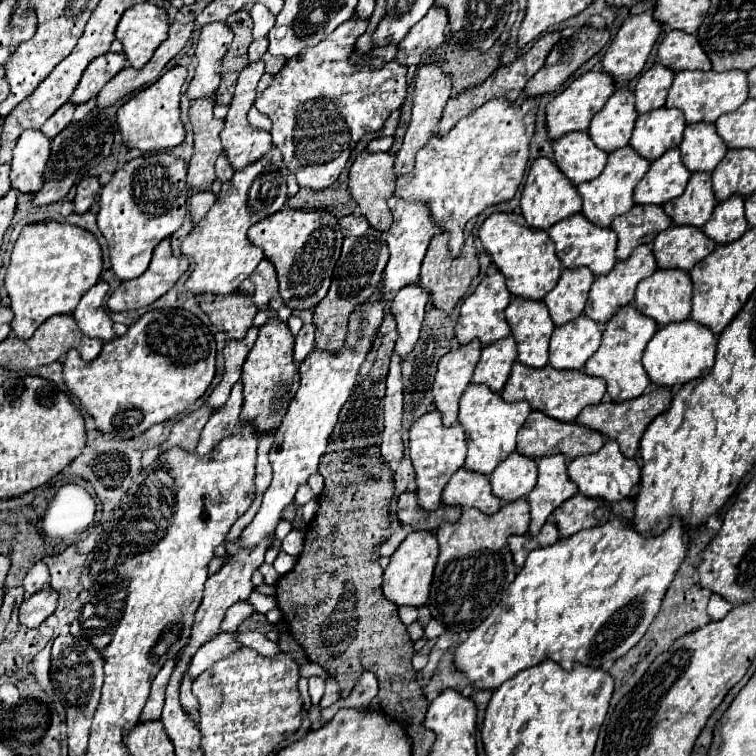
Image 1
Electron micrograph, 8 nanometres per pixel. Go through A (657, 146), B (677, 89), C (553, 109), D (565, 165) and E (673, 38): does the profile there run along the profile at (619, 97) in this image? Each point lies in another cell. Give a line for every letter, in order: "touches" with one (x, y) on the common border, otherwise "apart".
A: touches (633, 129)
B: apart
C: touches (600, 110)
D: touches (596, 145)
E: apart

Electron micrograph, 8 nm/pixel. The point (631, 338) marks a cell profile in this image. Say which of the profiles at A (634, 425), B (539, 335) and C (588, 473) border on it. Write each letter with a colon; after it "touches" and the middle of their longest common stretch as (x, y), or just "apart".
A: touches (630, 399)
B: apart
C: apart

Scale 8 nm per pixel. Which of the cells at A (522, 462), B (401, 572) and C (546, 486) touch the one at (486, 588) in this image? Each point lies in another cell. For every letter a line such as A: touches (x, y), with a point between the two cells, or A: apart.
A: touches (514, 500)
B: touches (434, 567)
C: touches (529, 514)

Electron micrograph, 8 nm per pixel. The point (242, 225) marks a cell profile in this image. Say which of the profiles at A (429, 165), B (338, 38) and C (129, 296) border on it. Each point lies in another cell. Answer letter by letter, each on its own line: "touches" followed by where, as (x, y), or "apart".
A: apart
B: touches (282, 159)
C: touches (186, 257)

